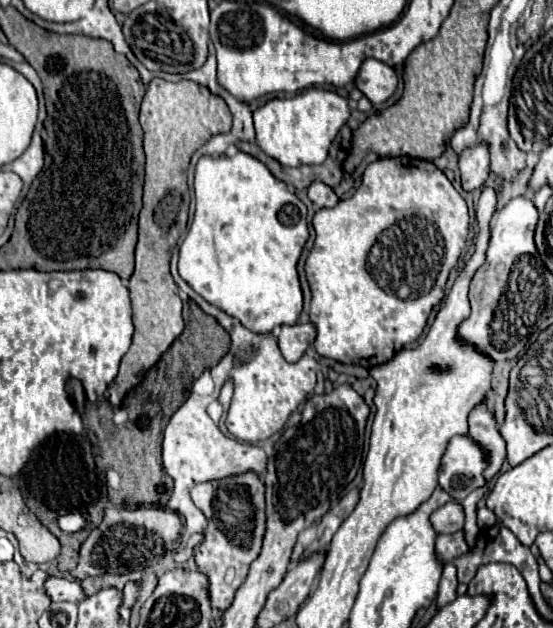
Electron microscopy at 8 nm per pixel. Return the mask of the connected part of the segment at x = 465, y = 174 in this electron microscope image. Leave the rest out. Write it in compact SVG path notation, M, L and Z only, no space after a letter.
M478 144L476 148L468 148L460 156L460 178L462 178L462 188L466 192L474 192L482 188L490 174L490 162L488 162L488 146Z

